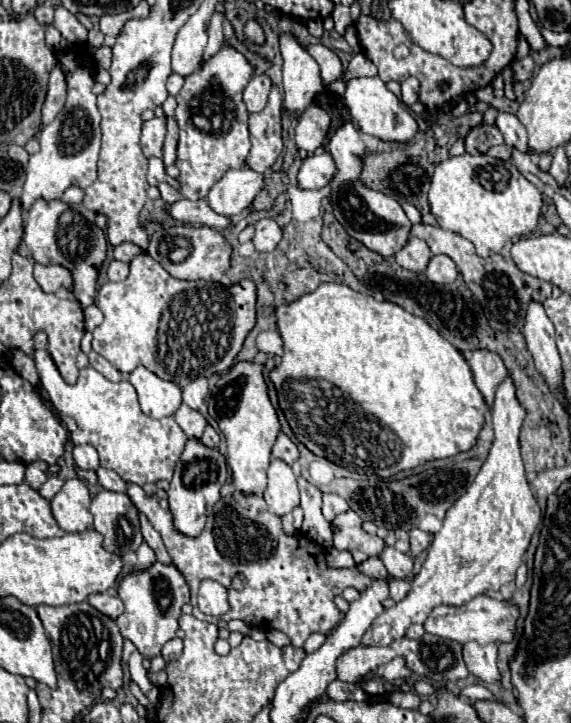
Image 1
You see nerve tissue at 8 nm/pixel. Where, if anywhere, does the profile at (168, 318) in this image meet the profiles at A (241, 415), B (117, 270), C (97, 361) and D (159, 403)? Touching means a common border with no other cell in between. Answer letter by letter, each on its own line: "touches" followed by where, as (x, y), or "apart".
A: touches (227, 368)
B: touches (122, 279)
C: touches (108, 361)
D: touches (155, 375)

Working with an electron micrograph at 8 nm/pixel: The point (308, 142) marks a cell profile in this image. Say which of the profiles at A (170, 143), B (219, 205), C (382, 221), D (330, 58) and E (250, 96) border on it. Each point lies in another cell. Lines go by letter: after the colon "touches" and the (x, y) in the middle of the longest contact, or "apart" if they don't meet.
A: apart
B: apart
C: touches (327, 138)
D: apart
E: apart

